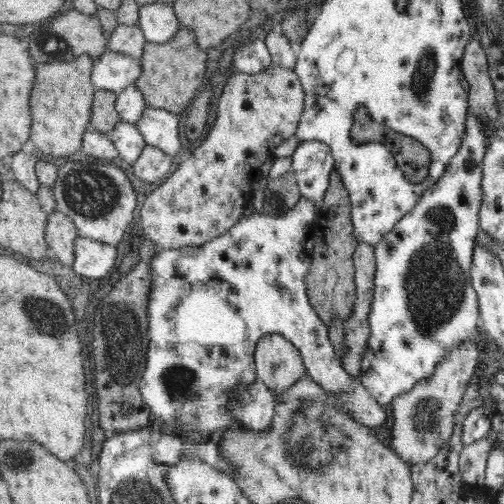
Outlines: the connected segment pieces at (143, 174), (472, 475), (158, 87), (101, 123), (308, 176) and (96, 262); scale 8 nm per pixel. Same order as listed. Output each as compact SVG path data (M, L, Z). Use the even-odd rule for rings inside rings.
M146 144L138 160L132 164L133 173L150 186L157 185L168 178L168 172L172 168L172 159L173 156Z
M485 437L463 448L460 454L459 470L464 484L469 488L485 485L485 470L490 458L490 447L490 439Z
M179 25L178 32L168 42L144 44L142 58L139 59L142 74L134 86L142 92L147 106L166 109L178 116L186 111L190 100L203 88L205 62L205 51L196 43L194 31Z
M95 89L90 112L89 126L91 129L107 133L120 122L121 118L114 108L115 99L115 93L104 89Z
M301 140L291 156L291 170L301 196L310 199L318 209L328 190L334 157L331 148L322 141Z
M84 236L74 240L73 267L79 275L102 278L116 264L116 247Z

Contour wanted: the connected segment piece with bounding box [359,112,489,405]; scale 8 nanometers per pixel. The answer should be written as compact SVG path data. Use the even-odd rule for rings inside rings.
M474 113L465 118L465 136L461 148L434 186L426 189L416 206L396 223L378 245L374 246L376 272L374 294L369 312L370 336L362 357L359 380L370 396L381 405L408 392L416 382L430 378L447 351L459 343L476 340L478 335L478 297L471 285L471 264L479 226L482 200L482 165L488 146L484 127Z

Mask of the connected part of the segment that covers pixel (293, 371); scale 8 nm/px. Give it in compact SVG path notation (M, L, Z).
M264 334L254 352L257 378L277 396L307 372L301 352L281 334Z

